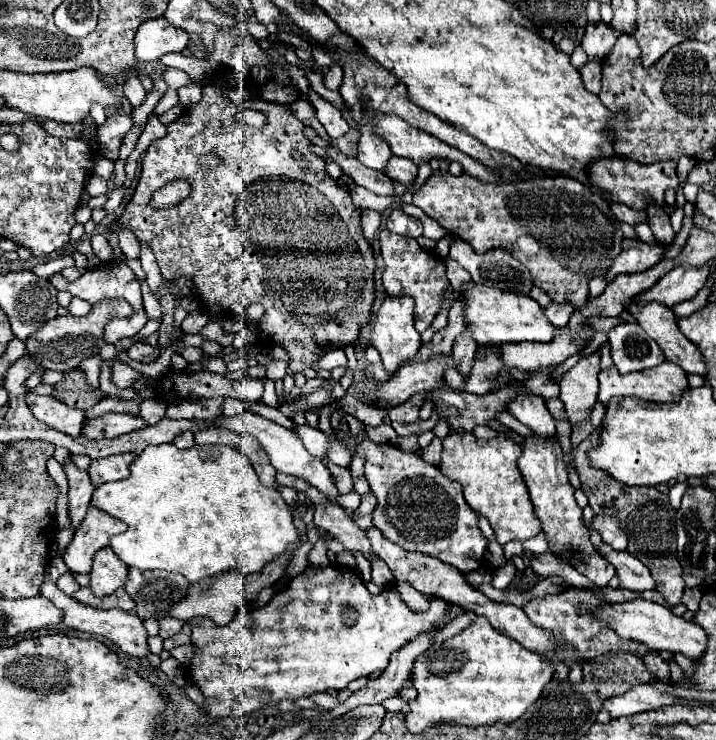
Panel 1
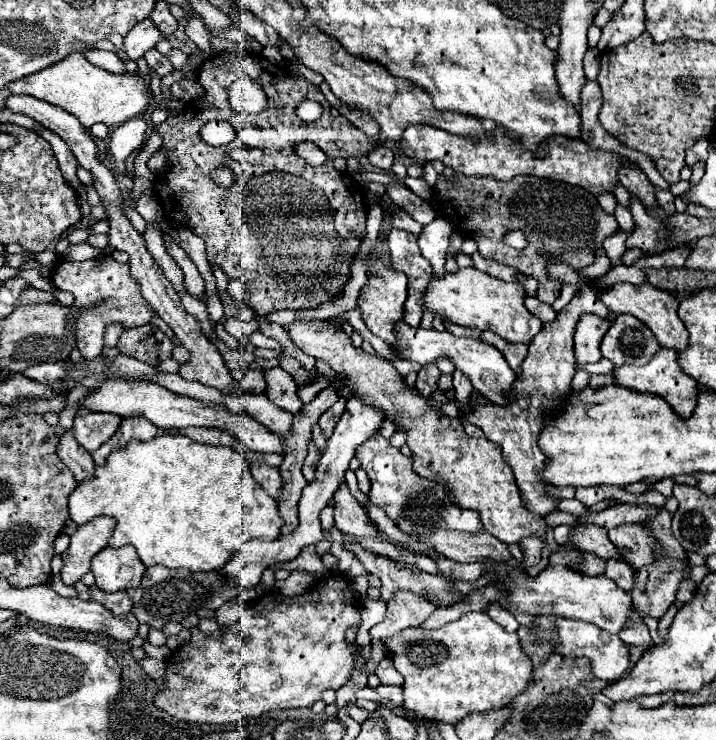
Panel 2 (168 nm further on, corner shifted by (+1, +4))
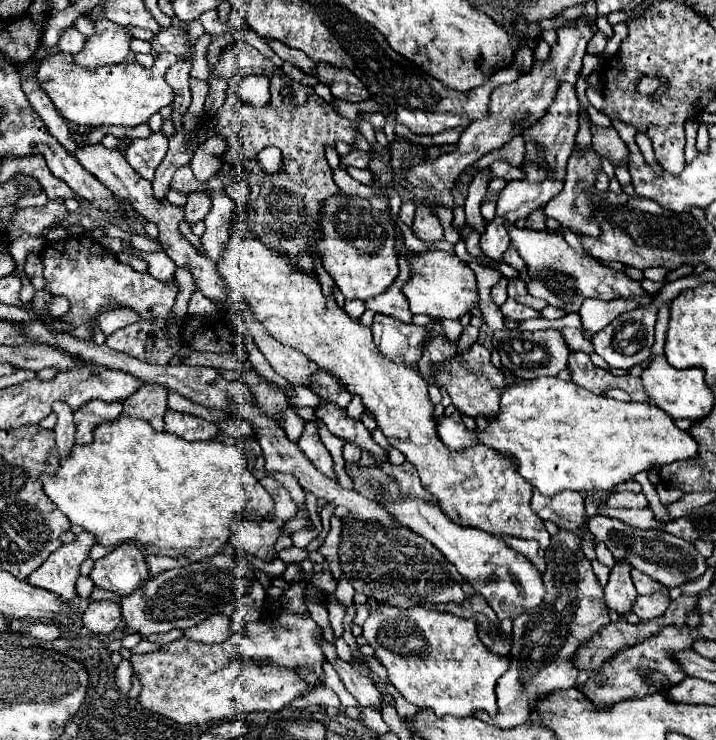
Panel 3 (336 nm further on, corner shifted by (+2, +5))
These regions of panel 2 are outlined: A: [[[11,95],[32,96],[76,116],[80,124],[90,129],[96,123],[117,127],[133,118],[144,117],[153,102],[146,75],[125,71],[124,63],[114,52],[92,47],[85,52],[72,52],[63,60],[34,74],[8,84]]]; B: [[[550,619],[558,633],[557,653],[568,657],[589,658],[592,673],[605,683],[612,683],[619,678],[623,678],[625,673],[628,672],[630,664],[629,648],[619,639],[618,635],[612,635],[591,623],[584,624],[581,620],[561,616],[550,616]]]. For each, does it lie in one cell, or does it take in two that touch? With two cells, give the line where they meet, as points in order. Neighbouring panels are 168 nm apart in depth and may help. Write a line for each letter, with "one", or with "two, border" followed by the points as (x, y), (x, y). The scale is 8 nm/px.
A: two, border (83, 52), (86, 59), (99, 67), (114, 72), (124, 71)
B: one

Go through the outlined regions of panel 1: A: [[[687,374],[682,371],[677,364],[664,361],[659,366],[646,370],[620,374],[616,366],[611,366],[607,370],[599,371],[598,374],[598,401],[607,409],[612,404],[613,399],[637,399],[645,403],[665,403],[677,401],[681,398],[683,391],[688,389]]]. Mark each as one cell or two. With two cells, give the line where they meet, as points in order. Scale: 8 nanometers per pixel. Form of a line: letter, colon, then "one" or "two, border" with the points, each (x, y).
A: one

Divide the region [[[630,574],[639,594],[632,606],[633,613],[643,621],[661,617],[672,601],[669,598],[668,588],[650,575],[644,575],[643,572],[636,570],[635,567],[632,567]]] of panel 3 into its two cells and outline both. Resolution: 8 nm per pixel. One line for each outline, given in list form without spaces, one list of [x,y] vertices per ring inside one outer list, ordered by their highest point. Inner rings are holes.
[[[632,567],[630,574],[639,597],[652,593],[668,592],[668,588],[664,587],[662,583],[655,581],[650,575],[644,575],[643,572],[636,570],[635,567]]]
[[[668,592],[652,593],[636,598],[632,610],[643,621],[653,620],[665,613],[671,601]]]

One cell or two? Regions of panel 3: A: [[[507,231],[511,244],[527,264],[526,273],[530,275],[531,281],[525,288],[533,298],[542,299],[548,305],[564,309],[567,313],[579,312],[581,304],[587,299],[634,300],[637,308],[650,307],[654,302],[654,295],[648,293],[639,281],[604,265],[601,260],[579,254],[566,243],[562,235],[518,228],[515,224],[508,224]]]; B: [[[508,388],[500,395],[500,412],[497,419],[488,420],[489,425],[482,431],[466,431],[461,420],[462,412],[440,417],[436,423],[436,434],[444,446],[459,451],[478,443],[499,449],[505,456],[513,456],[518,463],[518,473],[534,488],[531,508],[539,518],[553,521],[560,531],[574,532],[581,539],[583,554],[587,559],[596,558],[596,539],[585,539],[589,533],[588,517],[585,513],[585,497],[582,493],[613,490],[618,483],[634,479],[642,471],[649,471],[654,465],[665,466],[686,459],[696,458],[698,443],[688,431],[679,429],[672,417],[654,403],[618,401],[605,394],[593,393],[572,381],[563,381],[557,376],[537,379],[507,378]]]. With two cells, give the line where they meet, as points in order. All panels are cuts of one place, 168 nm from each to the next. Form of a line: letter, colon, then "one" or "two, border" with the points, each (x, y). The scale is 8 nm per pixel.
A: one
B: two, border (534, 491), (537, 490), (540, 493), (552, 495), (561, 490), (570, 489), (581, 494)

